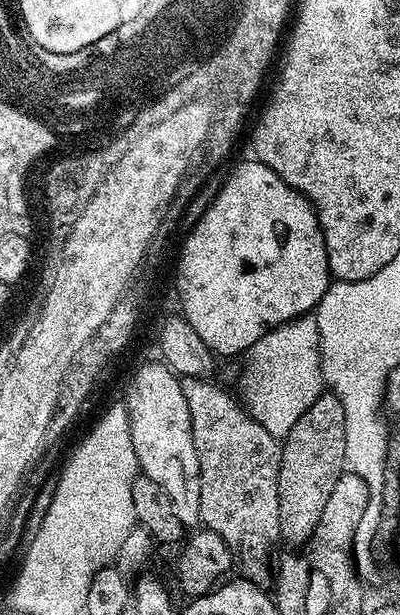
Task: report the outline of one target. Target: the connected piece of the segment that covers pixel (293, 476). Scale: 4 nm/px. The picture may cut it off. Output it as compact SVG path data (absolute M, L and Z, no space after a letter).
M331 391L320 394L314 403L310 403L306 415L294 423L290 432L282 438L280 447L280 466L278 467L278 515L280 516L280 537L290 544L303 546L312 538L318 527L318 519L322 519L322 511L326 511L326 502L330 499L330 491L338 483L345 472L343 456L346 446L346 431L344 430L343 407Z

